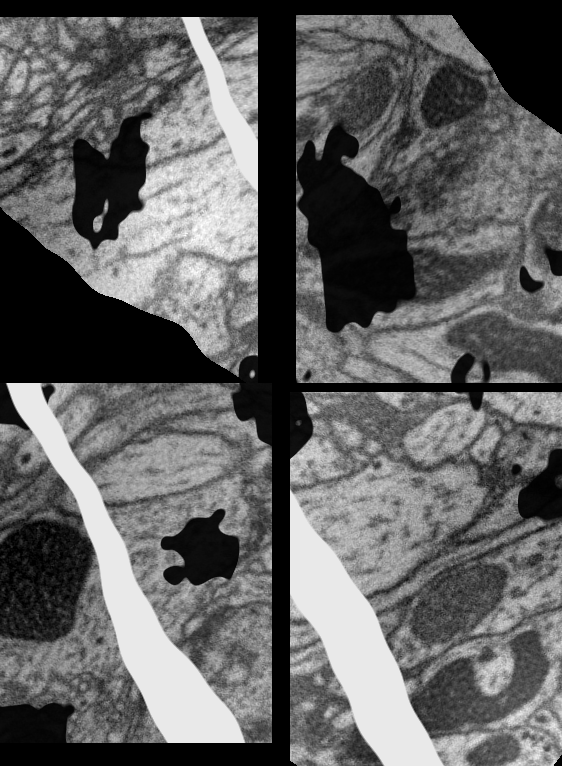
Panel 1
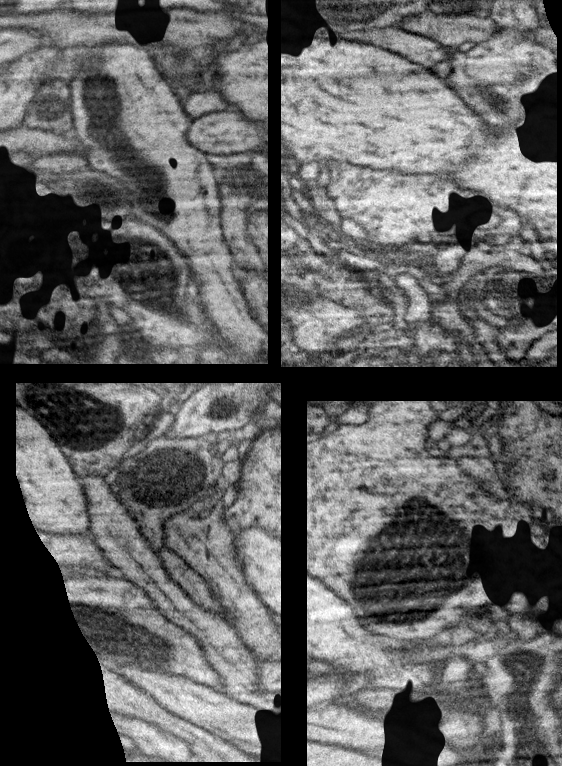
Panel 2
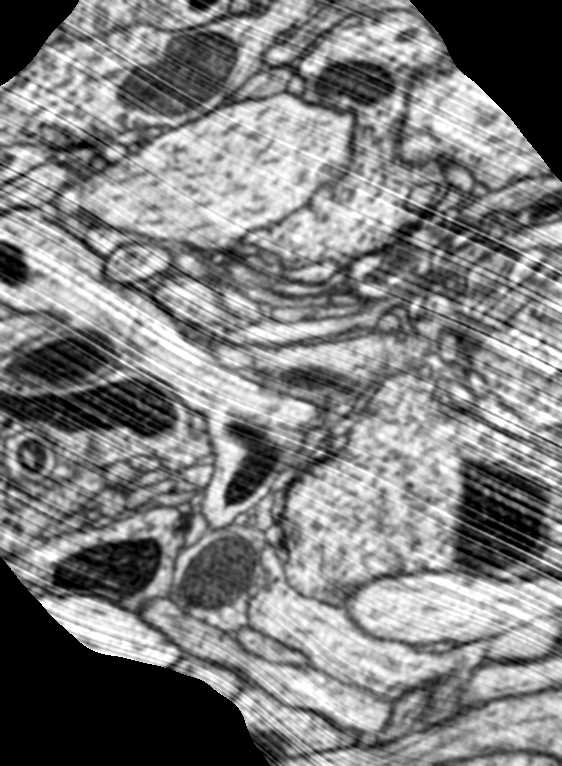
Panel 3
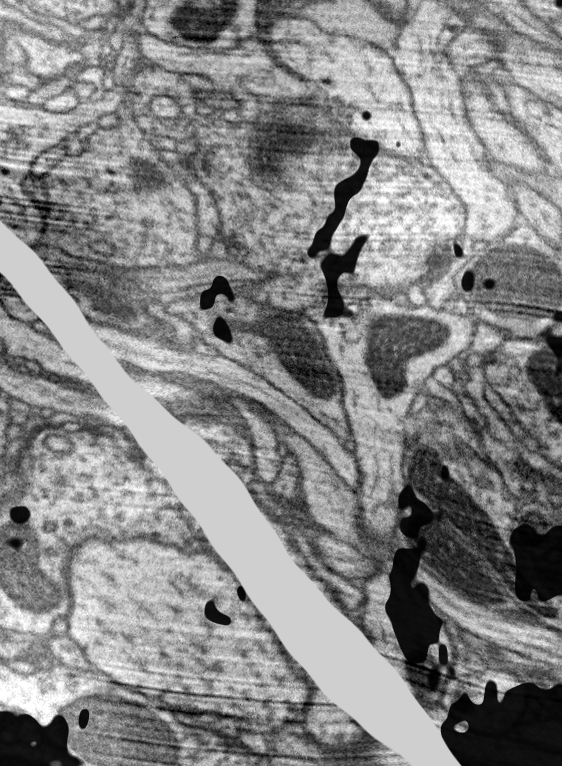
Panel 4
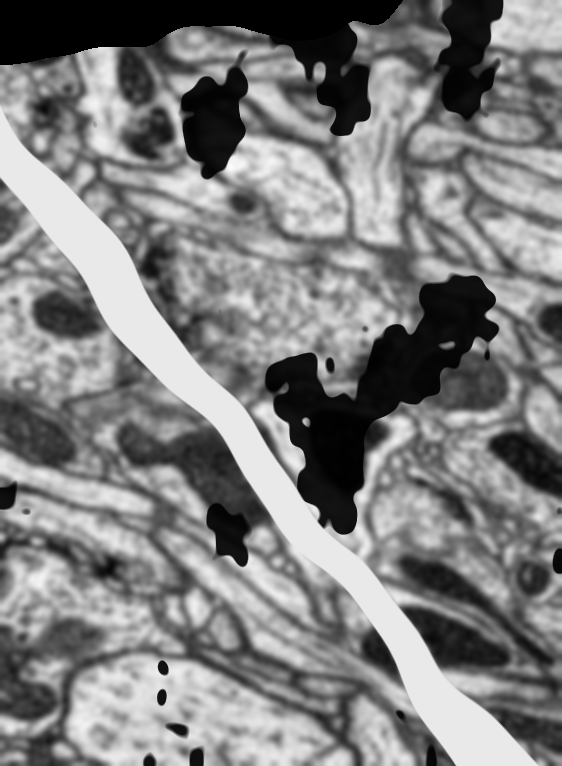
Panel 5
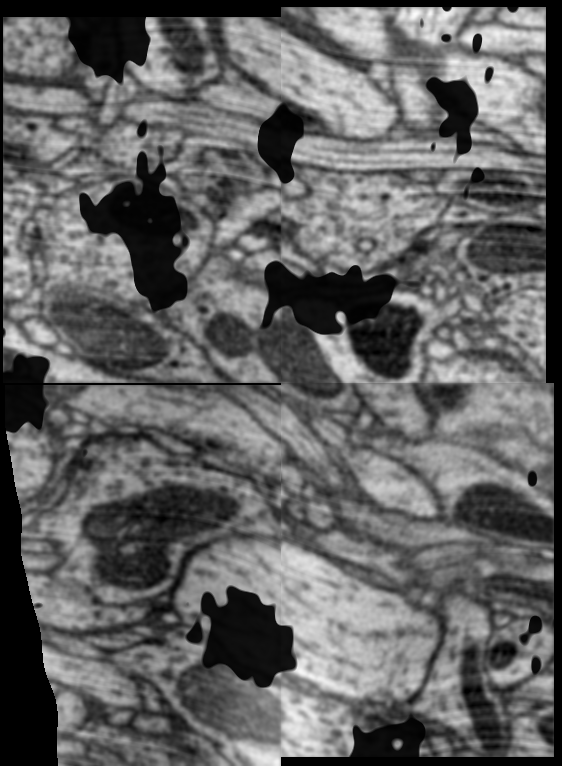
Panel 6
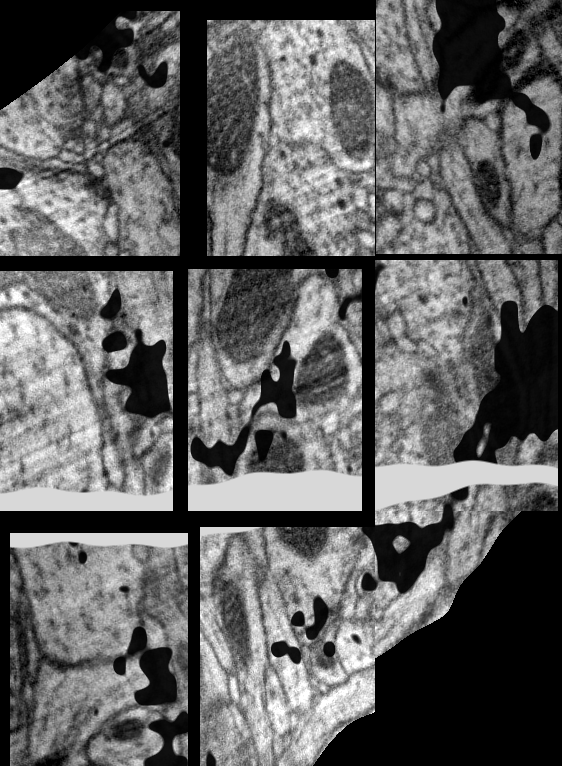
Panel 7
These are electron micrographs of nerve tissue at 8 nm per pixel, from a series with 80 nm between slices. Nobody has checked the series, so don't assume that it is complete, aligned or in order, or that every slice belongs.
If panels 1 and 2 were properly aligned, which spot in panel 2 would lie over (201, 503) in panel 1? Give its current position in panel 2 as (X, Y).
(272, 504)

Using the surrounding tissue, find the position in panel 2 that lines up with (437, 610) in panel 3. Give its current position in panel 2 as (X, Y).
(325, 632)

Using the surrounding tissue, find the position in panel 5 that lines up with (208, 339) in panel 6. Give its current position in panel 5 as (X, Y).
(116, 445)

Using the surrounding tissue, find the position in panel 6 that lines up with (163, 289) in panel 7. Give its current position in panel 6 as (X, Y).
(253, 428)

